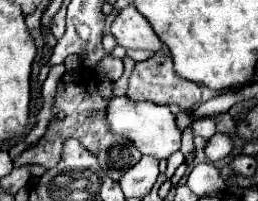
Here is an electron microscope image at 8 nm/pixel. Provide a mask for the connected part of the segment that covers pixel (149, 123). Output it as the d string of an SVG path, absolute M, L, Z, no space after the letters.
M113 96L107 108L107 124L113 134L127 136L141 154L155 158L167 158L181 148L181 130L175 126L175 116L169 106L157 106L153 102L133 102L127 96Z

